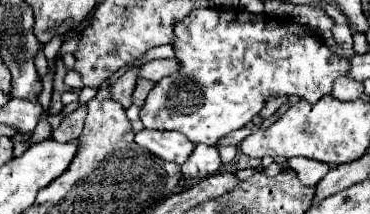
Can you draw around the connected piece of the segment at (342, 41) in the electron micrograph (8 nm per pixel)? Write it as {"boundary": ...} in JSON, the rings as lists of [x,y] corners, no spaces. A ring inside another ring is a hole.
{"boundary":[[[333,25],[331,31],[333,31],[337,45],[341,45],[343,49],[353,49],[353,35],[347,25]]]}

